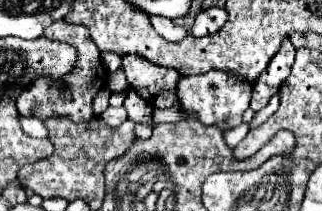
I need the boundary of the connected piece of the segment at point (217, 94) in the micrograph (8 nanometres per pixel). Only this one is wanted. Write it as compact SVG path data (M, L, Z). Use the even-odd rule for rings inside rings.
M208 71L196 77L180 77L176 89L178 89L178 103L184 111L194 111L194 115L204 125L216 125L224 131L242 123L242 115L249 108L252 96L252 85L222 71Z

